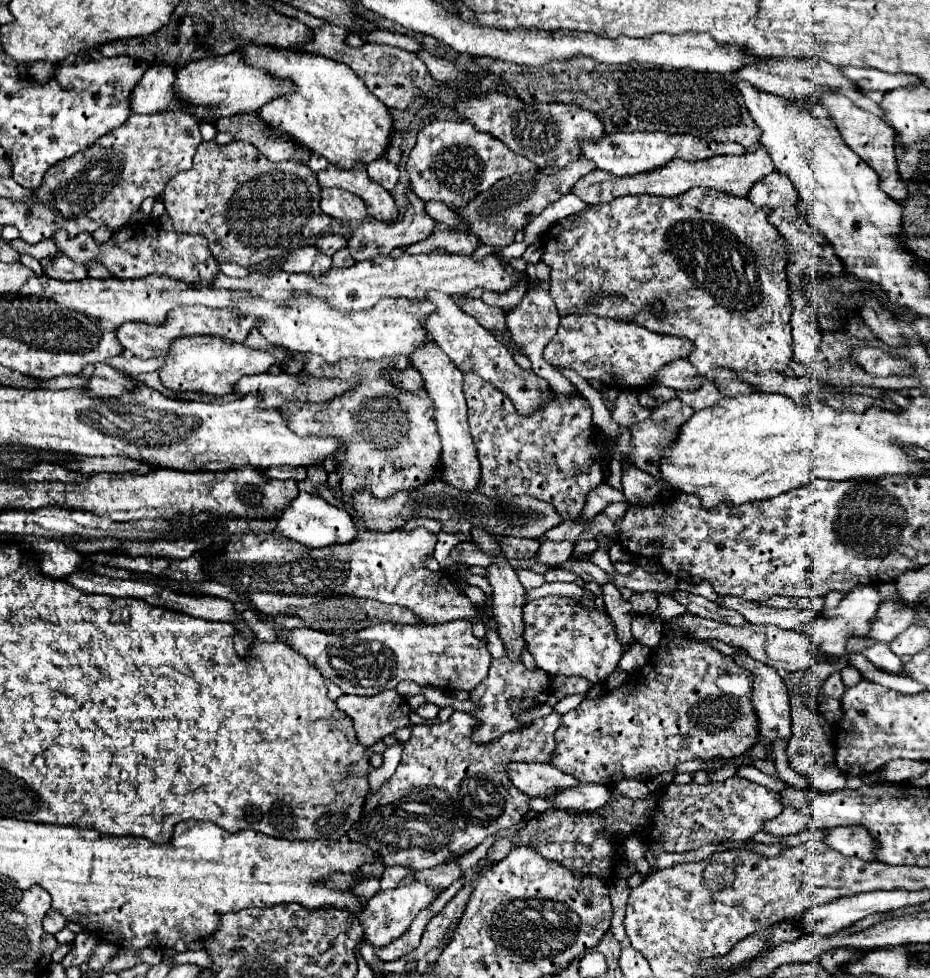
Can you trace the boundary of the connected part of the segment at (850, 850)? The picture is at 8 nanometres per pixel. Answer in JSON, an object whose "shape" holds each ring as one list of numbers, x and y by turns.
{"shape":[[836,826,836,828,822,828,826,834,826,844,844,856,856,856,860,860,876,860,874,852,878,842,864,826]]}

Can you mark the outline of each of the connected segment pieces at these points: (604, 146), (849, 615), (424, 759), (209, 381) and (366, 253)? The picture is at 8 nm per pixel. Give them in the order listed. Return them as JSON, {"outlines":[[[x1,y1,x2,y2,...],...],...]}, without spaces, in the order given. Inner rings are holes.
{"outlines":[[[628,132,628,134,606,134,598,142,582,142,582,158,594,160,600,170,612,172,614,176,634,176,640,172,652,172,668,162,676,160,676,150,680,156,682,146,682,160,696,162,702,158,718,156,718,154,742,154,746,152,742,146,736,146,734,142,706,142,698,136,686,136,686,134,666,134,666,132]],[[856,586,854,590,850,590,836,608,824,608,822,612,814,614,810,622,804,624,802,634,806,634,806,638,812,644,814,656,818,656,818,652,826,652,826,654,840,654,846,648,846,640,852,636,864,636,868,632,868,620,870,616,874,616,874,612,880,606,880,598,874,586]],[[454,712,444,724,418,724,412,726,410,740,404,742,402,760,390,780,386,780,380,792,372,792,366,798,360,820,354,828,348,830,348,838,354,842,366,844,370,850,382,856,386,866,408,866,414,870,434,868,450,860,450,856,462,856,462,852,474,850,486,836,496,834,498,830,518,824,528,812,530,796,522,794,508,778,506,766,510,762,550,762,556,740,554,732,560,724,560,714,552,712,544,718,534,720,528,728,514,730,494,740,492,744,476,744,470,740,472,730,478,726,478,720,466,712]],[[192,336,172,342,166,354,166,366,160,370,160,378,162,384,172,390,226,396,234,390,234,384,242,376,264,374,276,366,280,366,280,362,268,352,254,350,244,344,234,344,230,340,222,340,220,336]],[[408,186,406,188,406,198,408,198,408,208,406,208,406,216,404,220,396,222,396,224,380,224,376,220,366,220,362,222,350,236,350,242,348,242,348,250,352,254,354,260,370,260,374,256,388,256,394,248,398,246,410,246,410,244,416,244,420,240,426,240,434,228,436,228,436,220,428,216,426,208,424,208,424,202,418,200,418,196,414,196,412,188]]]}

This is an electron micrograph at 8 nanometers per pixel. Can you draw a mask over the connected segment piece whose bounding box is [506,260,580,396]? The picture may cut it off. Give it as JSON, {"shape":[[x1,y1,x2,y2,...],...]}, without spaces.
{"shape":[[540,260,538,264,528,264,528,266,526,266,526,272,530,272,532,280,542,282,542,284,540,284,538,288,534,286,534,290,526,292,526,296,524,296,522,302,520,302,520,306,518,306,514,312,508,312,506,324,508,324,514,340,524,348,526,356,530,358,532,370,534,370,538,376,546,378,554,392,558,392,558,394,562,394,562,396,580,396,580,392,576,390,576,386,574,386,566,376,562,376,562,374,558,372,558,368,554,368,552,364,546,364,546,360,542,358,542,352,544,352,546,344,554,338,554,334,556,334,558,328,558,322,560,322,558,308,554,308,554,300,550,300,550,294,548,294,548,280,550,280,550,278,546,278,546,276,550,276,550,268,546,268,546,264]]}

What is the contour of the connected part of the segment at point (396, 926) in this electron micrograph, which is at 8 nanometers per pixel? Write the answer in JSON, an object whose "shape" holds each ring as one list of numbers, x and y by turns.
{"shape":[[418,880,412,882,410,886,398,886,394,890,378,892,374,898,370,898,366,902,366,912,362,912,362,916,358,916,358,920,362,920,362,930,366,932,366,936,362,936,362,940,376,948,390,944,398,936,402,936,410,928,416,914,420,910,428,908,434,900,436,900,436,892]]}

